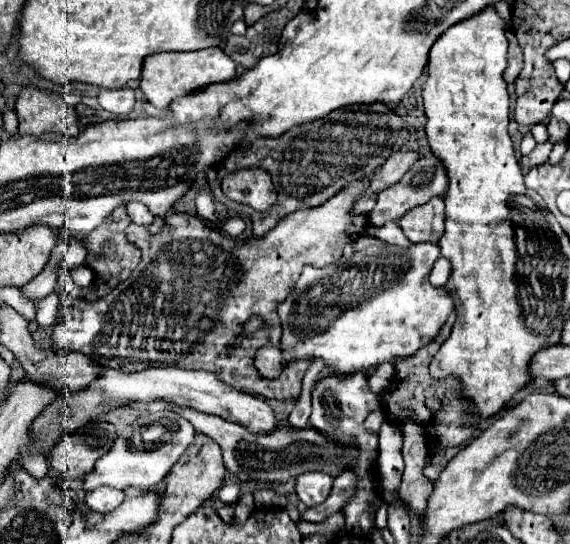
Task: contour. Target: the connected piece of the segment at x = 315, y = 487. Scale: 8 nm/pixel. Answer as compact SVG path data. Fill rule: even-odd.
M305 472L297 478L295 492L305 506L317 506L325 502L333 486L333 478L325 472Z

